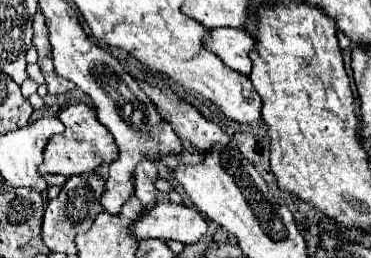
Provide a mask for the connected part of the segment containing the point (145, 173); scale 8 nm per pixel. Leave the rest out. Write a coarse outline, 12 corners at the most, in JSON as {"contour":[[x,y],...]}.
{"contour":[[157,163],[135,167],[135,195],[145,207],[157,203]]}

